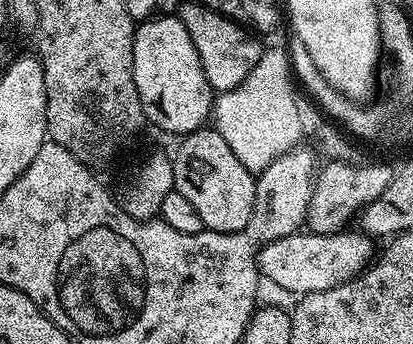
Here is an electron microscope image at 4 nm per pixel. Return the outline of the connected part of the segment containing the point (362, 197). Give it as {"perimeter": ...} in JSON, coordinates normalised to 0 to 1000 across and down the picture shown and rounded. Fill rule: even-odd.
{"perimeter":[[[797,468],[763,520],[743,654],[760,677],[814,677],[833,669],[845,640],[862,634],[947,532],[956,491],[942,480],[879,480],[850,468]]]}

